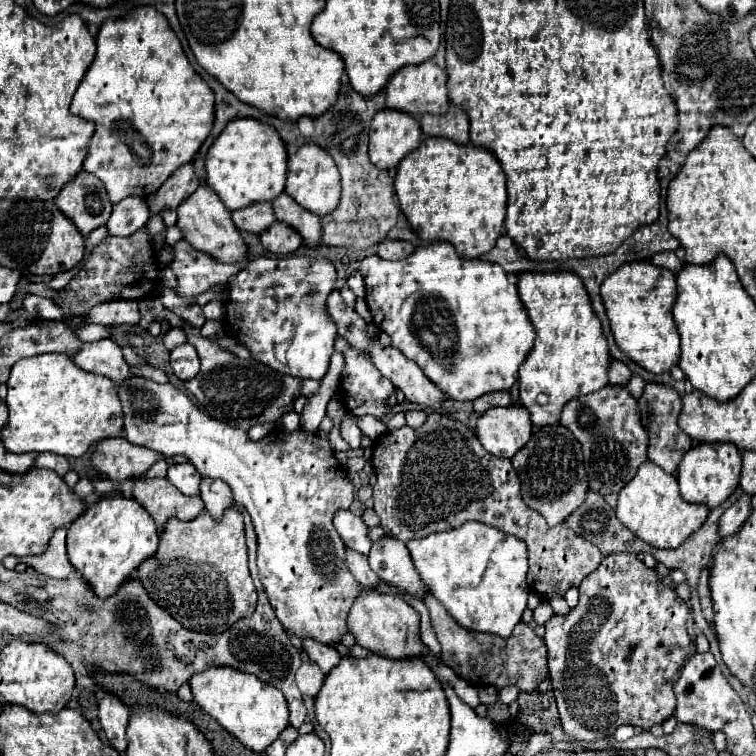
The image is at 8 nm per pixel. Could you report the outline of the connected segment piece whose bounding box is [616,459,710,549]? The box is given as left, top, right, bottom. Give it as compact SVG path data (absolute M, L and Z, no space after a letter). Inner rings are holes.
M650 459L644 461L638 467L634 479L620 489L616 505L616 517L620 519L620 523L626 525L642 541L658 549L678 547L706 521L708 513L710 509L706 505L684 501L682 495L678 493L676 477L668 471L662 471L662 467L656 467L656 463Z

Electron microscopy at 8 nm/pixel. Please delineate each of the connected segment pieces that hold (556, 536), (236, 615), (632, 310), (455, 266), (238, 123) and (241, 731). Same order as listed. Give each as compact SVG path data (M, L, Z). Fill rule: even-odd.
M430 413L426 423L418 429L404 425L402 429L378 437L372 447L372 467L378 479L374 485L374 511L380 517L380 527L398 541L406 543L436 531L448 531L470 519L492 525L526 543L530 563L528 585L544 599L550 599L552 595L564 595L568 587L580 585L580 581L602 561L598 547L576 535L564 523L558 527L548 527L538 511L526 507L520 495L520 479L510 459L490 455L468 425L444 413Z
M228 507L220 521L214 521L206 509L192 521L168 519L156 555L138 567L136 577L148 595L186 629L222 633L234 621L250 617L256 607L256 589L248 573L242 513L236 507ZM184 563L196 563L198 567L192 573L182 567Z
M650 261L624 263L602 281L600 291L616 345L650 373L670 371L680 357L680 333L672 319L676 295L674 273L652 265Z
M434 241L416 247L400 261L368 255L360 261L360 275L366 283L366 303L372 313L372 323L388 333L392 345L400 349L406 359L414 361L450 399L470 401L490 391L508 391L516 383L518 367L532 349L536 331L514 281L508 281L508 273L498 263L458 257L450 243Z
M242 117L242 119L232 119L224 131L214 139L206 153L206 185L222 199L222 203L228 209L242 209L250 203L256 201L270 201L278 197L284 191L286 183L286 145L280 139L278 131L258 119L252 117Z
M208 667L206 671L194 673L190 677L190 687L194 701L208 713L212 715L226 731L230 731L242 745L246 745L252 751L264 751L278 735L288 727L288 705L284 695L270 683L262 683L258 677L250 673L236 671L234 667Z

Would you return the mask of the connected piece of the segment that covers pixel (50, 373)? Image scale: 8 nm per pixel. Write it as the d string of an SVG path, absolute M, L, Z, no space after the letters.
M44 353L14 363L8 379L8 423L2 427L2 443L10 453L56 453L64 457L84 455L96 441L122 433L122 409L116 385L108 377L86 373L64 353Z

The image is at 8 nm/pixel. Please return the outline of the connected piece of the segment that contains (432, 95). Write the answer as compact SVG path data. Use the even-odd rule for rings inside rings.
M432 59L420 65L406 65L388 79L386 107L406 111L414 117L420 117L422 113L442 113L450 105L448 93L446 93L446 77L448 77L446 71L440 69Z

